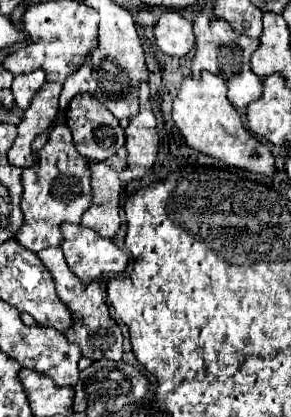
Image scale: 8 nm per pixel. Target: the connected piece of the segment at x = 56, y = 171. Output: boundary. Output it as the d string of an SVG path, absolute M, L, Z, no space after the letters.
M57 125L49 135L49 145L37 155L37 165L23 169L23 197L21 211L25 221L17 233L17 241L29 251L37 253L45 247L59 247L59 225L65 221L81 221L81 215L91 205L91 185L87 159L83 159L73 145L67 125Z

